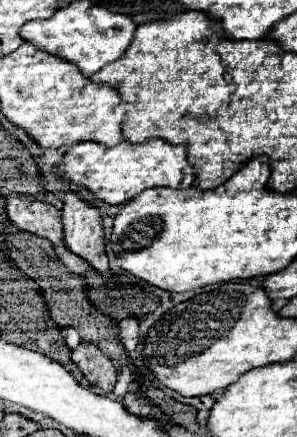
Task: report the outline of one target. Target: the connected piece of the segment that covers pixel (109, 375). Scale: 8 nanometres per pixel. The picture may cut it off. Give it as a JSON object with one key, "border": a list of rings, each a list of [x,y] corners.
{"border":[[[80,343],[76,351],[72,351],[72,361],[80,367],[84,377],[102,389],[112,391],[116,383],[116,369],[106,355],[90,343]]]}

